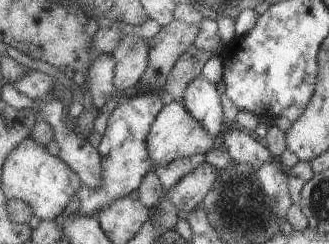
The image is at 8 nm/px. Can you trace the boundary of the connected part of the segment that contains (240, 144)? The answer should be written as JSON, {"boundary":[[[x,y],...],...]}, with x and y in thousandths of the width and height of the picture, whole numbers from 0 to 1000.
{"boundary":[[[708,508],[690,512],[690,541],[672,566],[705,664],[784,684],[790,672],[842,652],[809,598],[796,598],[769,566],[766,545],[726,529]]]}

